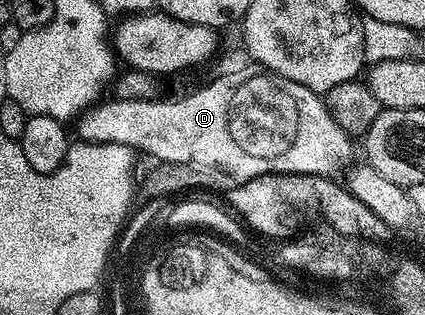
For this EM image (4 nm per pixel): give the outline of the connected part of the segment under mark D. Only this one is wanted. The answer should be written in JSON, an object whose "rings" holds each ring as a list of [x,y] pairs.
{"rings":[[[222,72],[207,86],[202,86],[199,90],[184,95],[183,98],[166,98],[163,102],[158,102],[159,100],[149,98],[120,100],[111,97],[110,102],[99,101],[93,106],[87,106],[78,114],[76,124],[78,124],[79,135],[77,137],[83,142],[92,144],[124,144],[135,152],[143,150],[144,153],[151,154],[154,157],[152,159],[158,162],[189,164],[194,168],[215,166],[230,178],[236,174],[253,174],[254,177],[265,174],[294,174],[294,142],[292,142],[292,152],[288,146],[288,150],[282,150],[278,154],[278,162],[276,162],[276,156],[254,156],[248,150],[238,148],[238,142],[232,136],[232,100],[240,90],[240,86],[242,82],[228,82],[228,72]]]}

